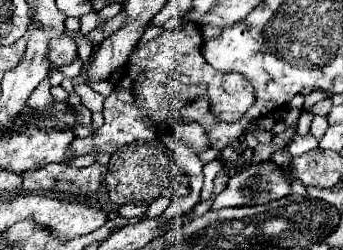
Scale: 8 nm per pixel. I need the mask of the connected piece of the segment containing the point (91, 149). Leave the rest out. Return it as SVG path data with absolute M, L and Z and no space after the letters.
M184 24L176 30L164 30L158 38L154 38L146 44L138 44L130 56L130 60L124 68L124 74L118 80L116 88L104 100L102 128L98 128L88 138L76 138L72 142L72 150L76 150L76 156L114 154L118 148L122 148L126 144L160 140L166 132L168 132L168 136L172 136L174 142L192 148L194 154L208 150L208 134L204 134L204 128L196 126L196 122L184 122L184 124L180 122L180 114L176 114L176 110L180 110L180 102L192 102L192 98L198 98L198 94L208 94L212 100L212 114L214 116L218 116L222 120L238 120L254 104L254 90L244 76L238 73L222 74L222 72L214 70L212 66L208 66L208 62L204 62L204 56L202 56L202 42L204 42L204 38L202 38L200 26Z

